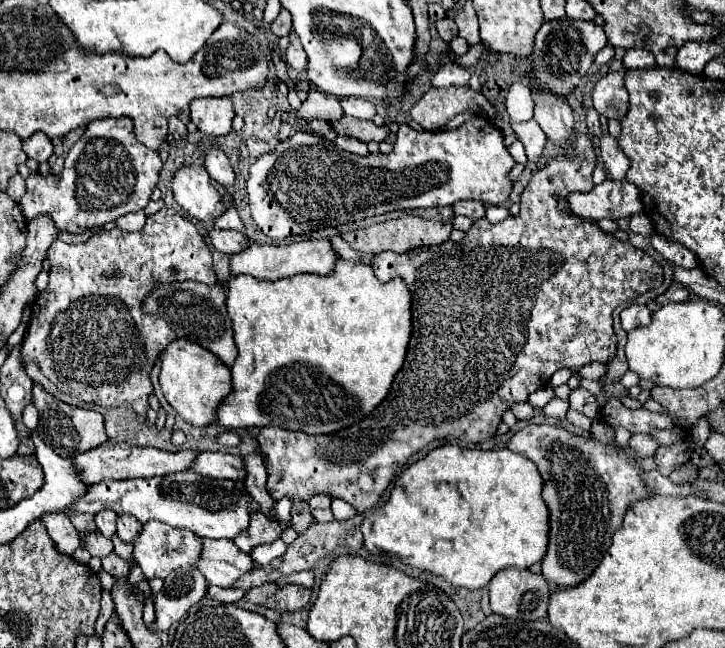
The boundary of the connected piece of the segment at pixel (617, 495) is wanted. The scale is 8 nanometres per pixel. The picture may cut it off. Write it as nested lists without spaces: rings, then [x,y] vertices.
[[[528,425],[508,441],[508,449],[536,463],[544,479],[542,497],[550,511],[550,533],[542,575],[558,587],[578,585],[600,565],[628,505],[648,497],[634,459],[652,457],[658,449],[656,439],[648,434],[633,434],[628,447],[620,449],[602,445],[596,439],[584,439],[562,427]]]

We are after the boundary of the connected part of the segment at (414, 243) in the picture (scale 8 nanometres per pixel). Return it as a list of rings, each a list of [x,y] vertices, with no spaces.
[[[400,217],[392,219],[386,223],[378,223],[366,229],[358,229],[352,233],[344,233],[342,239],[356,251],[366,253],[366,257],[372,257],[382,251],[394,251],[394,253],[406,253],[416,247],[426,247],[426,245],[440,245],[450,239],[452,233],[452,221],[428,221],[422,217]]]

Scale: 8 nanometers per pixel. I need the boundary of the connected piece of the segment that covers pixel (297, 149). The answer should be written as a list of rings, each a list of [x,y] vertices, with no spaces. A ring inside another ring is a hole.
[[[476,115],[456,131],[419,132],[400,124],[392,153],[366,157],[346,153],[326,137],[296,131],[250,167],[246,183],[254,223],[268,237],[286,239],[398,209],[454,205],[462,199],[502,205],[512,189],[508,173],[514,165],[502,131]],[[364,169],[394,173],[364,173]]]

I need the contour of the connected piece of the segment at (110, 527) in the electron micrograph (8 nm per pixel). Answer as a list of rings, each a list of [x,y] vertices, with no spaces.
[[[100,511],[96,515],[96,527],[100,529],[102,535],[112,537],[116,533],[116,519],[118,519],[118,515],[114,511]]]

